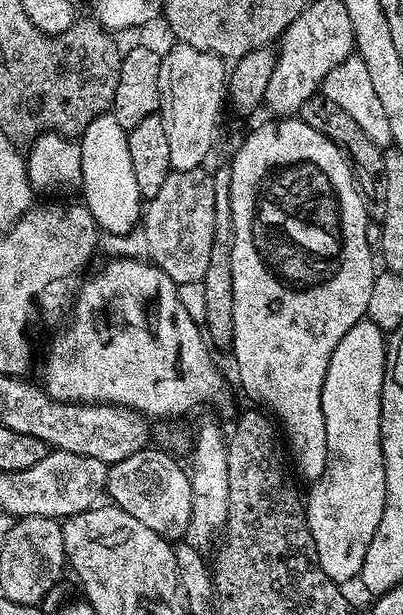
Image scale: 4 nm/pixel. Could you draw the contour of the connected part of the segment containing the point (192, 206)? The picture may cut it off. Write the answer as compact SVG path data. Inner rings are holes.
M204 167L170 171L162 189L155 198L146 203L143 210L141 230L147 237L148 257L178 285L199 282L207 272L208 259L211 258L211 246L214 242L215 188L212 173L205 171Z

